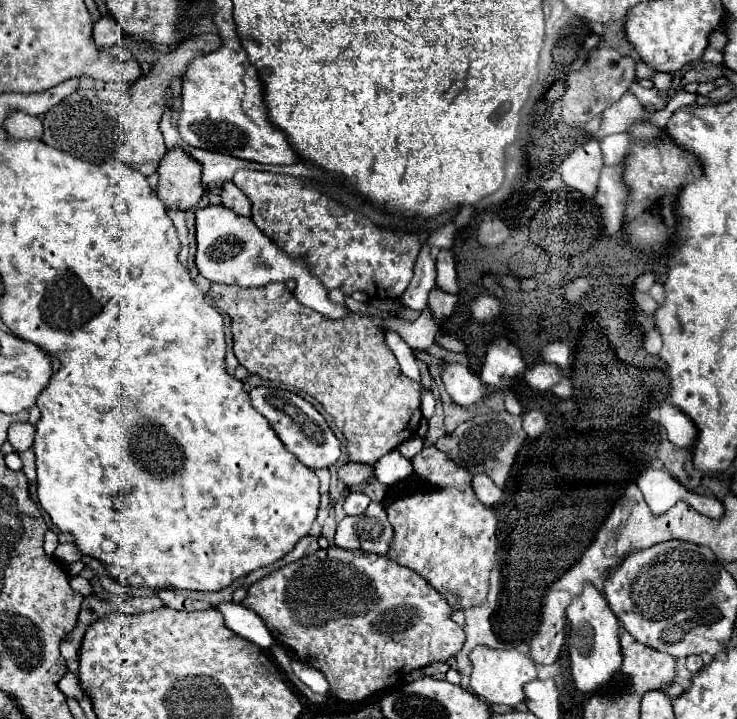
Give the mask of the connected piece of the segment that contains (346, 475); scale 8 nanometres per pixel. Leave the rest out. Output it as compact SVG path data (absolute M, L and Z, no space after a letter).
M345 464L339 468L339 478L347 484L347 486L357 486L357 484L365 484L369 482L369 478L373 476L373 466L369 464Z

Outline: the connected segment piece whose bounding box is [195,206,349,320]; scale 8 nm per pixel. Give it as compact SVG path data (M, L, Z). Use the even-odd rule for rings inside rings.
M211 206L211 218L205 214L197 214L195 218L197 218L195 264L199 268L199 274L205 276L207 280L251 288L251 286L265 286L271 282L285 282L289 278L295 278L295 297L301 304L333 320L349 314L347 308L337 306L327 298L327 290L321 286L321 282L315 276L311 276L311 272L303 262L291 260L285 252L279 252L279 248L253 224L251 218L237 216L233 210L225 206Z

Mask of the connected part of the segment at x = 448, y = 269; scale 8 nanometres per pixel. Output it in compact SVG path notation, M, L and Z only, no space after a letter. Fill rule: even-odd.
M439 250L437 254L437 286L445 292L459 294L459 284L455 278L455 262L451 250Z

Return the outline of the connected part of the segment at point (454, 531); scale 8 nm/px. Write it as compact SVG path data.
M435 446L423 448L413 460L415 474L439 492L411 492L387 506L395 530L389 558L421 574L451 606L465 610L487 598L489 572L497 554L497 518L471 490L471 474Z

